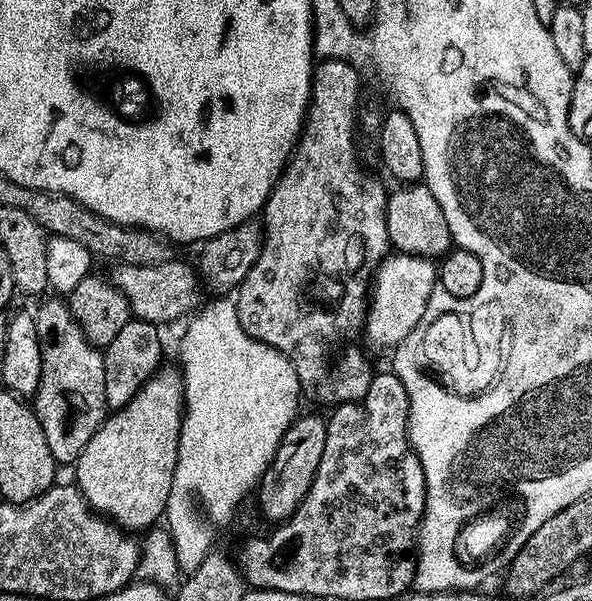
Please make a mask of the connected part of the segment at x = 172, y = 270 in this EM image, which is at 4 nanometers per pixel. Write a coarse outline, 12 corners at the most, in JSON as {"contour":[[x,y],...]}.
{"contour":[[184,262],[113,265],[132,318],[191,315],[198,274]]}

